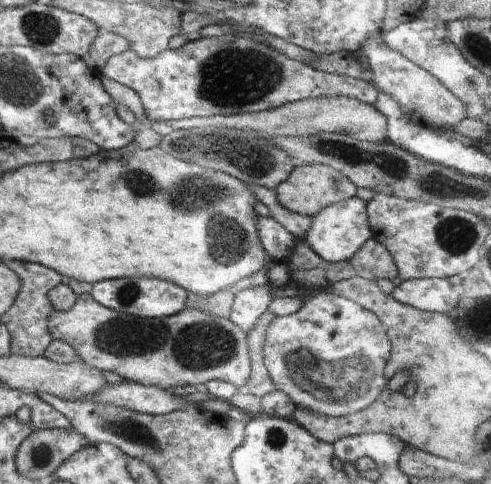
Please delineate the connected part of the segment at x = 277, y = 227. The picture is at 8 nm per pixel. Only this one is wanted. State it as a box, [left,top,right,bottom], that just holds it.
[257,216,298,262]

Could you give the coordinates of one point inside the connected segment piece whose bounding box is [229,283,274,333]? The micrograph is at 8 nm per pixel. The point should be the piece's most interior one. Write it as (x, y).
(249, 303)

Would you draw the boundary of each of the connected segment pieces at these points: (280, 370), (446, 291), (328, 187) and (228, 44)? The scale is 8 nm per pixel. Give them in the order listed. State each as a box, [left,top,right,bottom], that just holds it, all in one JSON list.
[[264,290,392,416],[391,278,458,312],[275,164,357,216],[97,35,378,122]]

